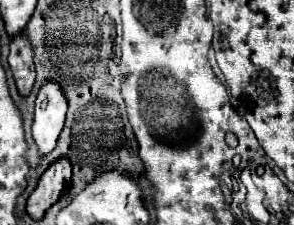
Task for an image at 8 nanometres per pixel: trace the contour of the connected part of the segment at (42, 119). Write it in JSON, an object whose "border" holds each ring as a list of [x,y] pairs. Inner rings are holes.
{"border":[[[49,81],[41,87],[35,101],[35,121],[33,121],[33,139],[41,157],[49,155],[57,137],[63,129],[67,113],[67,99],[59,87],[59,83]]]}

